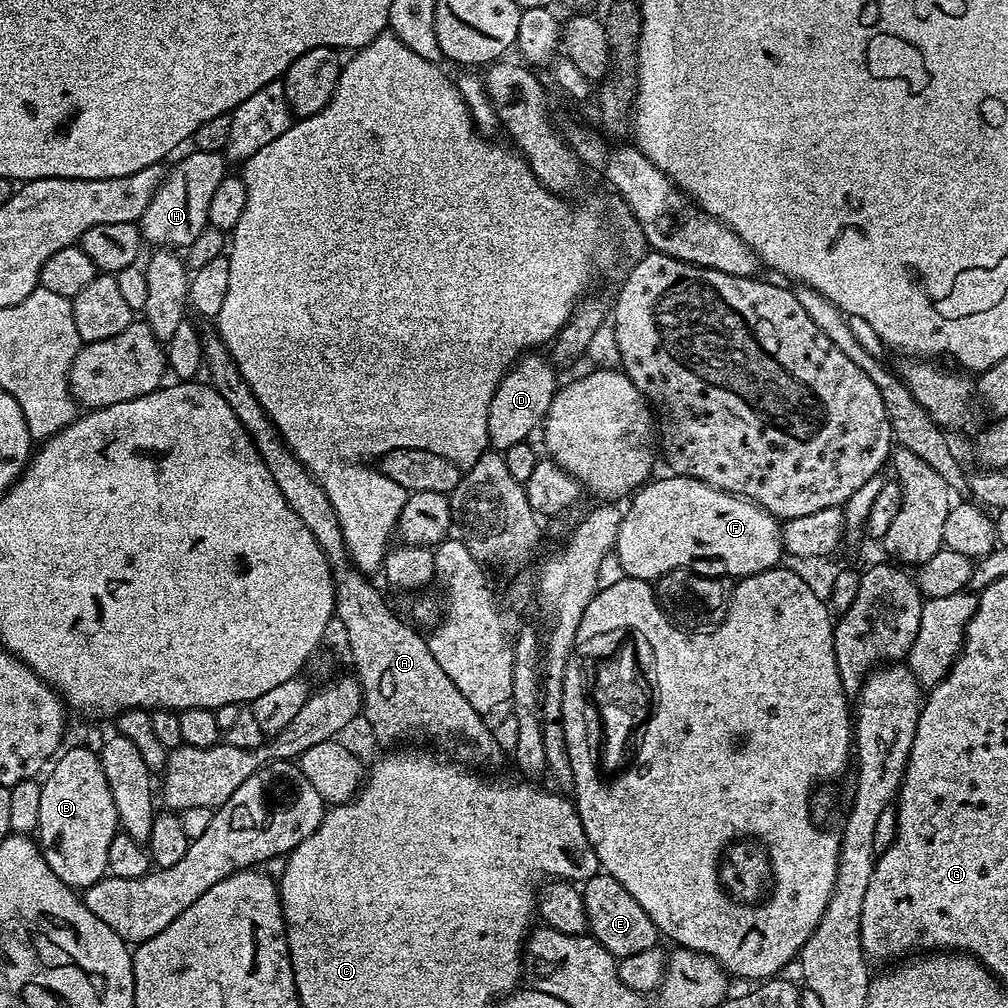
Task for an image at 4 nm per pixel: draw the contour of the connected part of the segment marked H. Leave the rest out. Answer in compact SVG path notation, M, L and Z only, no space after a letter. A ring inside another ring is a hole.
M219 151L216 152L192 152L189 156L184 156L172 169L163 173L160 184L154 190L154 194L150 198L150 204L146 206L146 210L142 213L138 221L140 235L145 241L148 240L152 246L167 246L172 250L187 249L190 242L194 242L194 238L198 238L198 234L202 234L204 228L209 227L208 211L210 210L210 194L214 194L214 190L218 186L218 182L222 182L222 178L226 174L226 160Z

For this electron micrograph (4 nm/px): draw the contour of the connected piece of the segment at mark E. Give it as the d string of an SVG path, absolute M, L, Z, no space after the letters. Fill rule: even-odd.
M599 871L588 880L583 881L582 895L586 914L588 915L588 932L614 957L642 954L642 950L657 947L658 933L654 922L650 922L650 914L634 902L630 890L618 882L606 871Z

